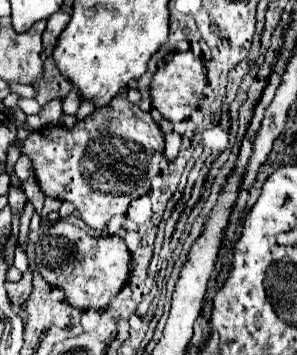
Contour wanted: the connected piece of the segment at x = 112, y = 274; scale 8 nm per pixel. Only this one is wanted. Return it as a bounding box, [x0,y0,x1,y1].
[34,220,130,310]

